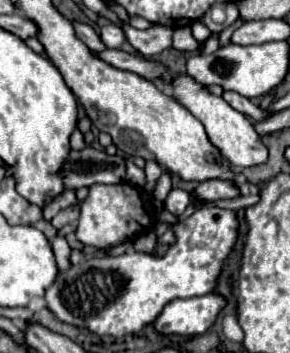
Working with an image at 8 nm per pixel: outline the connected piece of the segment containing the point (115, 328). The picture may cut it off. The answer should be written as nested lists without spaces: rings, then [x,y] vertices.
[[[189,191],[189,195],[197,209],[191,217],[173,225],[175,241],[165,255],[153,257],[129,249],[121,257],[105,255],[83,259],[69,271],[59,273],[57,281],[45,293],[47,307],[57,319],[85,327],[97,335],[123,337],[151,325],[169,301],[211,293],[225,259],[235,247],[239,221],[235,211],[205,207],[205,201],[199,199],[195,191]]]

